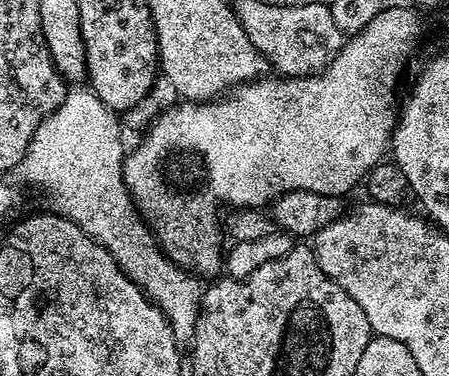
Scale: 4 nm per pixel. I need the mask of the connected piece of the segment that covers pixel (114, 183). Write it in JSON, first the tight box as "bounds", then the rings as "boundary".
{"bounds":[17,90,205,350],"boundary":[[[92,90],[68,91],[61,106],[47,115],[33,134],[17,175],[47,195],[52,213],[74,222],[115,259],[119,269],[167,315],[176,342],[187,350],[195,342],[205,284],[163,251],[139,215],[123,180],[125,147],[118,118],[117,112]]]}

